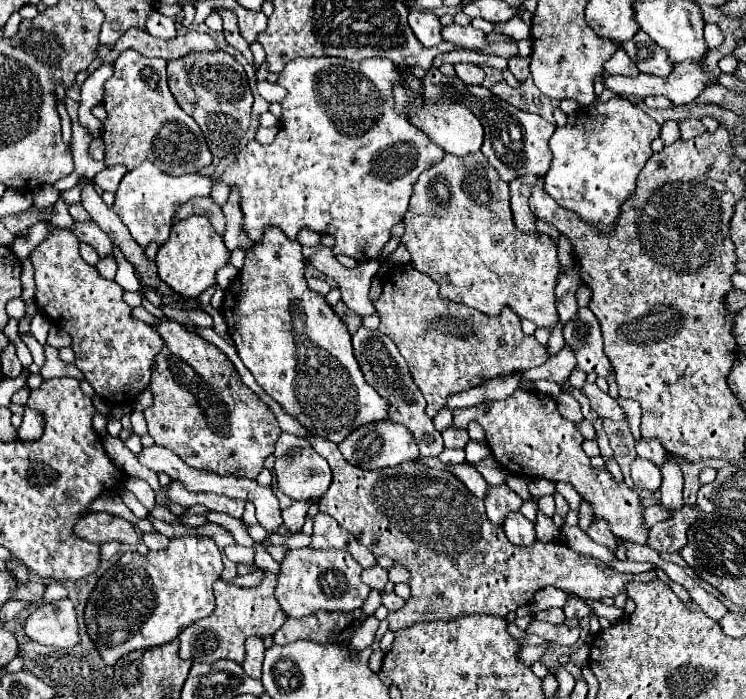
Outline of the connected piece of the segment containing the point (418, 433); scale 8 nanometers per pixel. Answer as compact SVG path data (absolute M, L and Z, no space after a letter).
M360 326L360 330L352 336L352 344L354 344L354 356L360 364L360 370L366 378L366 382L380 396L384 396L384 400L388 400L388 418L392 422L400 422L400 424L408 426L408 430L416 436L416 444L420 448L420 458L438 458L440 452L444 450L442 436L436 430L432 418L426 414L424 396L422 396L420 388L416 388L412 374L408 370L408 364L402 358L402 354L398 352L396 344L382 332L366 330L364 326Z

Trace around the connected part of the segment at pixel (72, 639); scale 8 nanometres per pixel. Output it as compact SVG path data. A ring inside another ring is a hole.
M68 598L36 608L24 620L24 632L30 640L54 646L72 648L78 644L76 610Z

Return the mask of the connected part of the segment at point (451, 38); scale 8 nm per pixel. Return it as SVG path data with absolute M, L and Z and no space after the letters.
M452 24L452 26L446 26L442 30L442 36L446 42L452 42L452 44L458 44L462 48L468 48L468 50L480 50L484 48L488 42L486 42L486 34L482 30L476 30L472 26L458 26L458 24Z

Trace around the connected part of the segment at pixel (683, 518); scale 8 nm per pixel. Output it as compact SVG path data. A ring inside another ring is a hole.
M684 506L666 522L654 524L650 528L648 546L658 552L678 552L686 546L686 532L696 522L700 510L696 506Z

